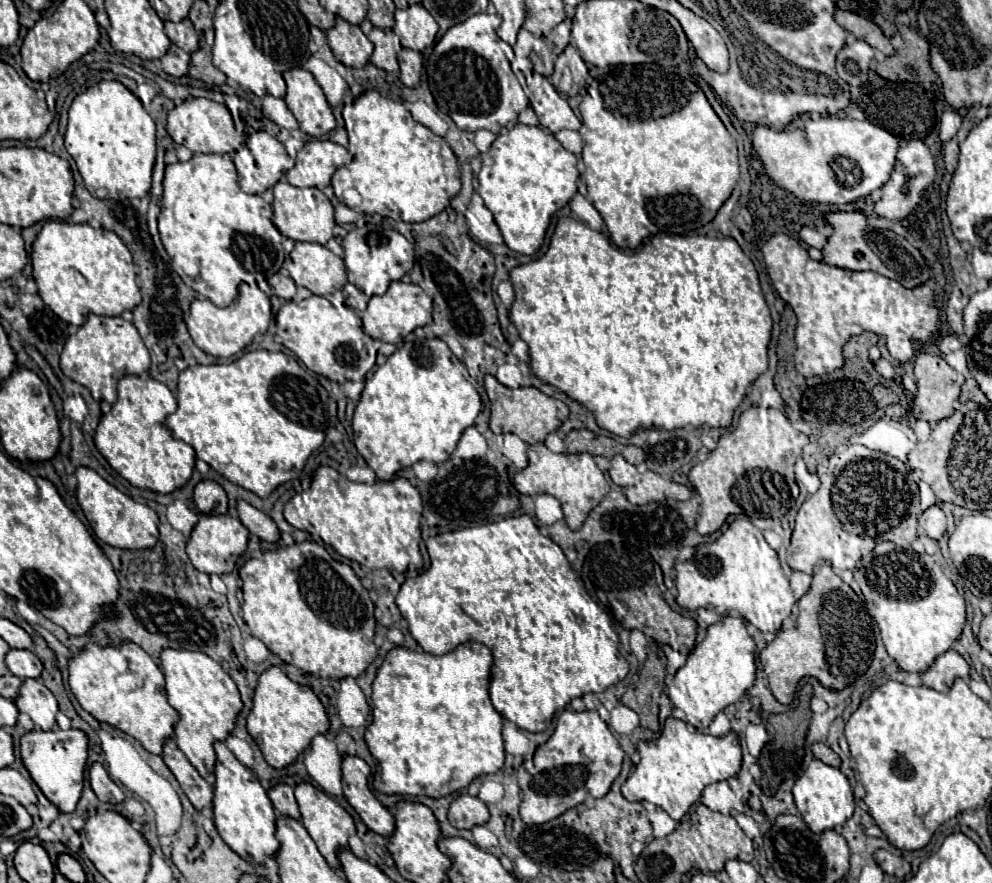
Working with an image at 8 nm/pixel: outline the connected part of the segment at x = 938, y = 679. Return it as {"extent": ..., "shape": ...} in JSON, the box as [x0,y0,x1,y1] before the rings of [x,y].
{"extent":[922,650,970,692],"shape":[[[948,650],[946,654],[938,656],[936,662],[922,674],[924,686],[934,688],[938,692],[948,692],[956,678],[970,680],[970,666],[968,662],[954,650]]]}

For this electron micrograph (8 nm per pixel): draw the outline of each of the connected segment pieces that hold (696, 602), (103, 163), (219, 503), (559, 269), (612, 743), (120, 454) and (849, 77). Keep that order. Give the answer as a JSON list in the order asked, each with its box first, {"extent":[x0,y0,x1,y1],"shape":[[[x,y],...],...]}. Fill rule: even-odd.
[{"extent":[676,514,796,632],"shape":[[[743,514],[738,515],[716,542],[700,544],[692,560],[676,564],[676,602],[690,612],[708,608],[722,616],[734,610],[760,632],[778,632],[796,604],[778,554],[779,549],[782,553],[789,547],[791,534],[792,530],[784,529],[779,520],[751,520]]]},{"extent":[64,80,156,200],"shape":[[[101,80],[100,84],[76,96],[68,112],[64,140],[92,196],[108,200],[148,196],[156,160],[156,124],[124,84]]]},{"extent":[194,480,228,514],"shape":[[[202,480],[194,488],[194,506],[200,514],[226,514],[228,496],[214,480]]]},{"extent":[510,218,772,436],"shape":[[[560,218],[550,240],[548,252],[540,260],[520,264],[512,268],[510,280],[516,290],[516,300],[510,308],[510,320],[518,328],[518,334],[530,348],[530,368],[544,382],[556,386],[584,408],[588,408],[596,424],[616,436],[630,436],[640,428],[686,428],[708,426],[728,428],[734,418],[734,410],[746,396],[746,388],[756,382],[760,374],[768,370],[768,342],[772,336],[772,318],[764,300],[758,272],[752,260],[742,252],[734,238],[710,238],[705,235],[656,234],[648,238],[638,250],[624,252],[610,244],[602,232],[594,232],[574,218]]]},{"extent":[522,710,624,824],"shape":[[[564,710],[550,740],[542,744],[534,754],[534,766],[538,774],[532,778],[530,786],[522,788],[522,820],[526,824],[544,824],[548,820],[558,818],[566,810],[582,804],[586,796],[606,796],[614,778],[620,774],[622,760],[624,752],[618,740],[596,710]]]},{"extent":[94,376,196,494],"shape":[[[124,376],[118,382],[118,400],[96,428],[94,444],[108,464],[132,486],[170,494],[186,486],[196,462],[194,448],[172,438],[170,430],[162,424],[172,412],[176,412],[176,398],[166,384],[154,378]]]},{"extent":[836,40,874,86],"shape":[[[864,40],[848,42],[836,58],[836,72],[850,86],[862,86],[868,80],[868,68],[872,58],[874,50]]]}]

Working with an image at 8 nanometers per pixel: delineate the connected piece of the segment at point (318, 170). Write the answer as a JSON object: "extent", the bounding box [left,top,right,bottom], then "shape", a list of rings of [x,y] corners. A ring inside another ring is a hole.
{"extent":[286,140,348,190],"shape":[[[312,140],[298,152],[296,164],[286,172],[286,178],[298,188],[314,186],[324,190],[330,186],[332,174],[346,165],[347,160],[348,150],[344,146],[330,140]]]}

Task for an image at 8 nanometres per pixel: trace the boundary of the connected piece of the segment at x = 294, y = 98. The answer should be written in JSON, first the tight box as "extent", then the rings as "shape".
{"extent":[284,68,334,138],"shape":[[[292,68],[284,72],[284,80],[288,84],[284,102],[296,116],[300,130],[314,138],[334,130],[334,114],[314,76],[304,68]]]}

